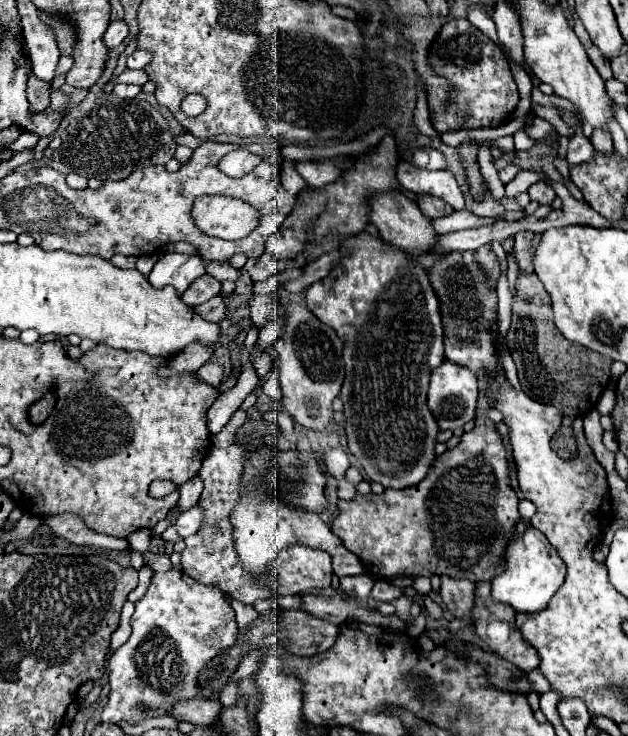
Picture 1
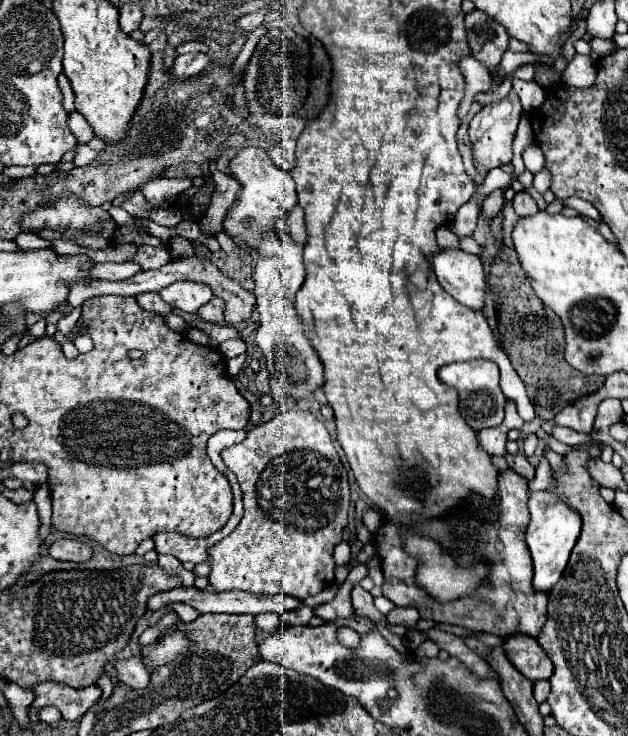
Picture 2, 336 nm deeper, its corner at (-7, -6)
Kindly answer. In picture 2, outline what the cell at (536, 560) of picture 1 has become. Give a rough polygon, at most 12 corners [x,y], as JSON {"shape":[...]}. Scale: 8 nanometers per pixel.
{"shape":[[533,492],[533,586],[549,592],[581,534],[577,510]]}

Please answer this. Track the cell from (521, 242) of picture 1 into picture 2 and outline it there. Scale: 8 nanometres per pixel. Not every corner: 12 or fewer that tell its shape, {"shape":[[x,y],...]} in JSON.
{"shape":[[525,190],[515,194],[513,206],[519,216],[539,212]]}

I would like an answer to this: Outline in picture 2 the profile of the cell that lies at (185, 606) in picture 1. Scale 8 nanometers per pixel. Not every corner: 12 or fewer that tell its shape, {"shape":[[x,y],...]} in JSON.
{"shape":[[173,632],[145,646],[141,656],[151,672],[189,650],[185,634]]}

